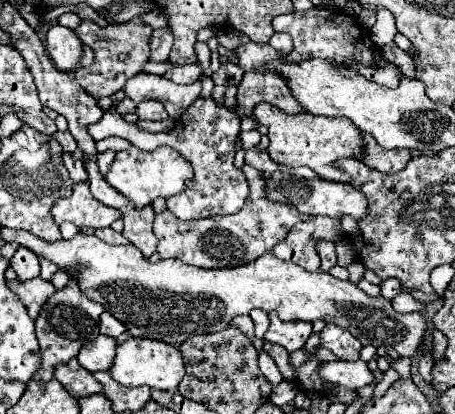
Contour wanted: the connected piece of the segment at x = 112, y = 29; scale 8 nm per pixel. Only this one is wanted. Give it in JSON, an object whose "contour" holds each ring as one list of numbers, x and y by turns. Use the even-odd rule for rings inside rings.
{"contour":[[83,18,81,24,75,28,75,34,83,40,85,46,93,48,95,52,95,62,87,68,75,68,71,76,75,78,77,84,85,92,89,92,93,98,103,98,103,96,113,96,117,90,121,90,133,74,137,74,143,64,149,60,149,36,153,28,145,24,141,18,133,18,123,24,109,22,105,28,99,28,93,20]]}

